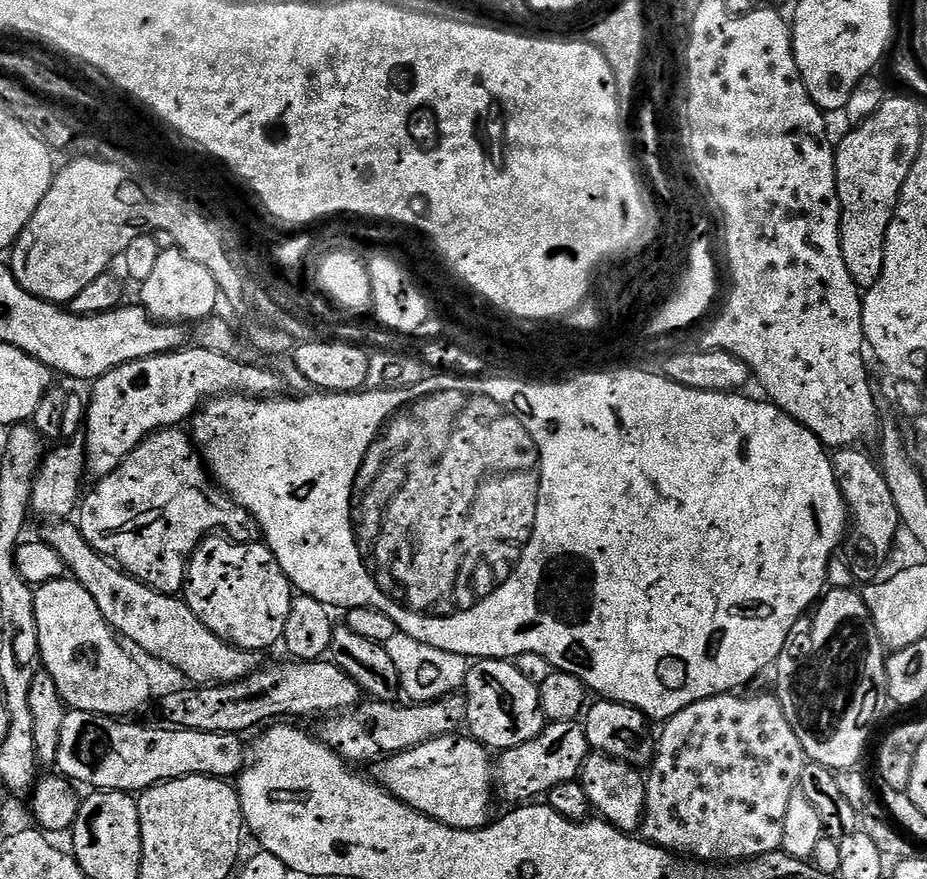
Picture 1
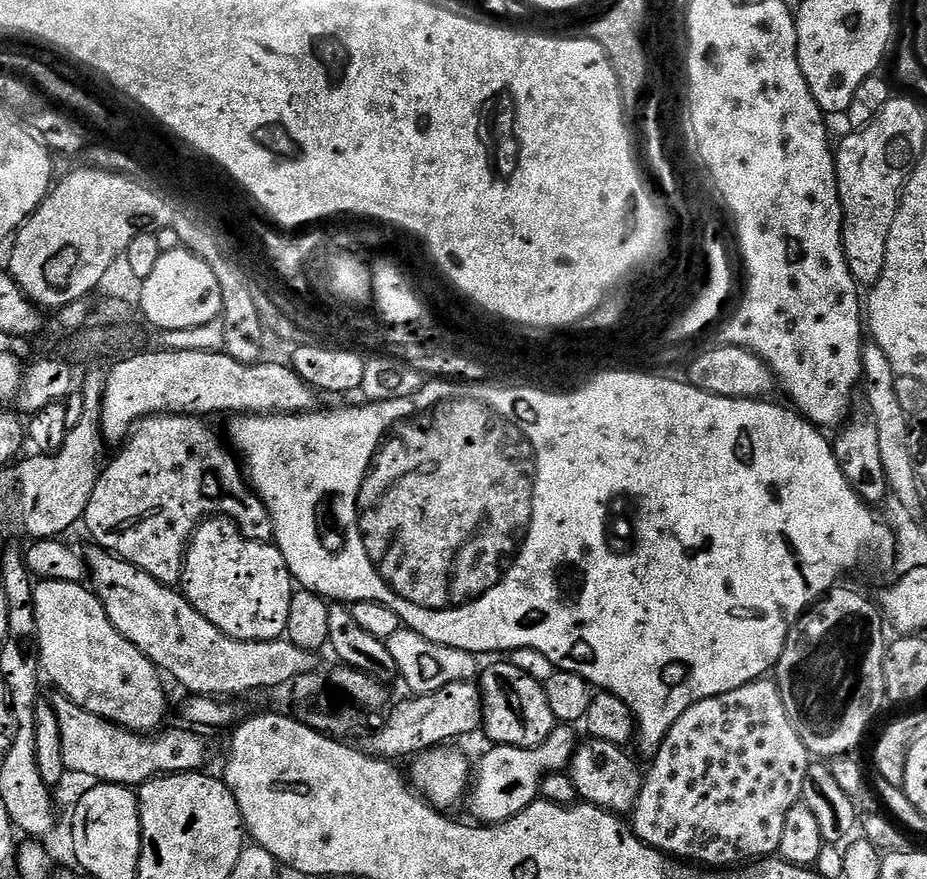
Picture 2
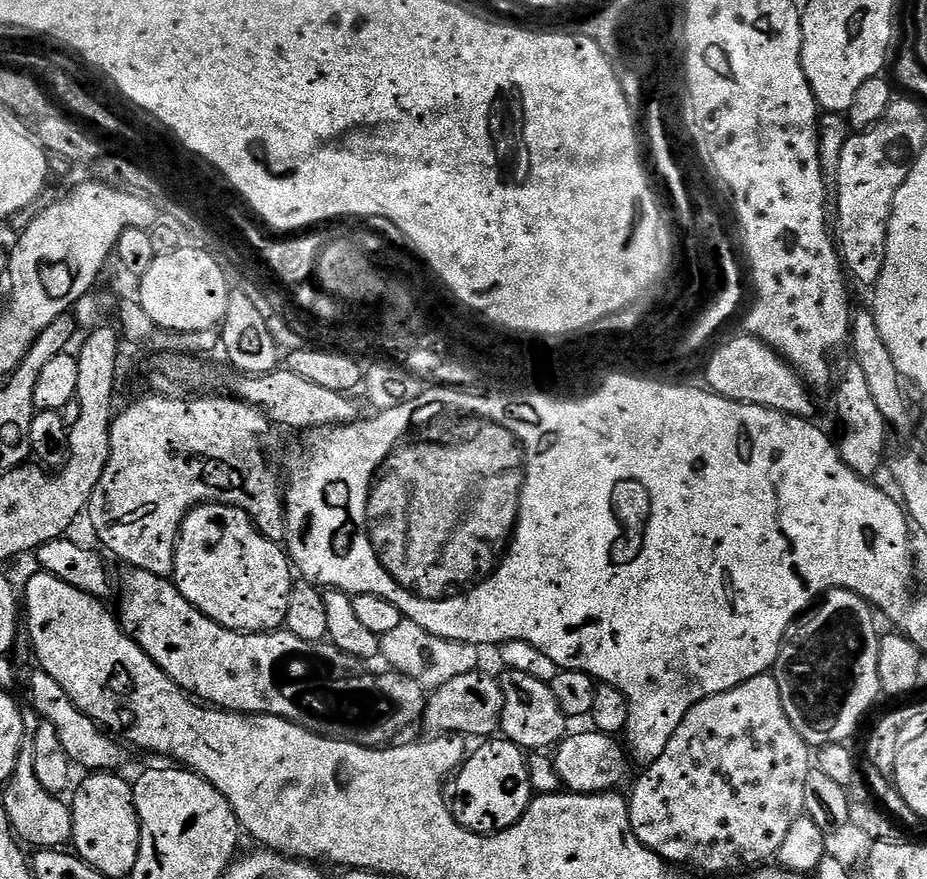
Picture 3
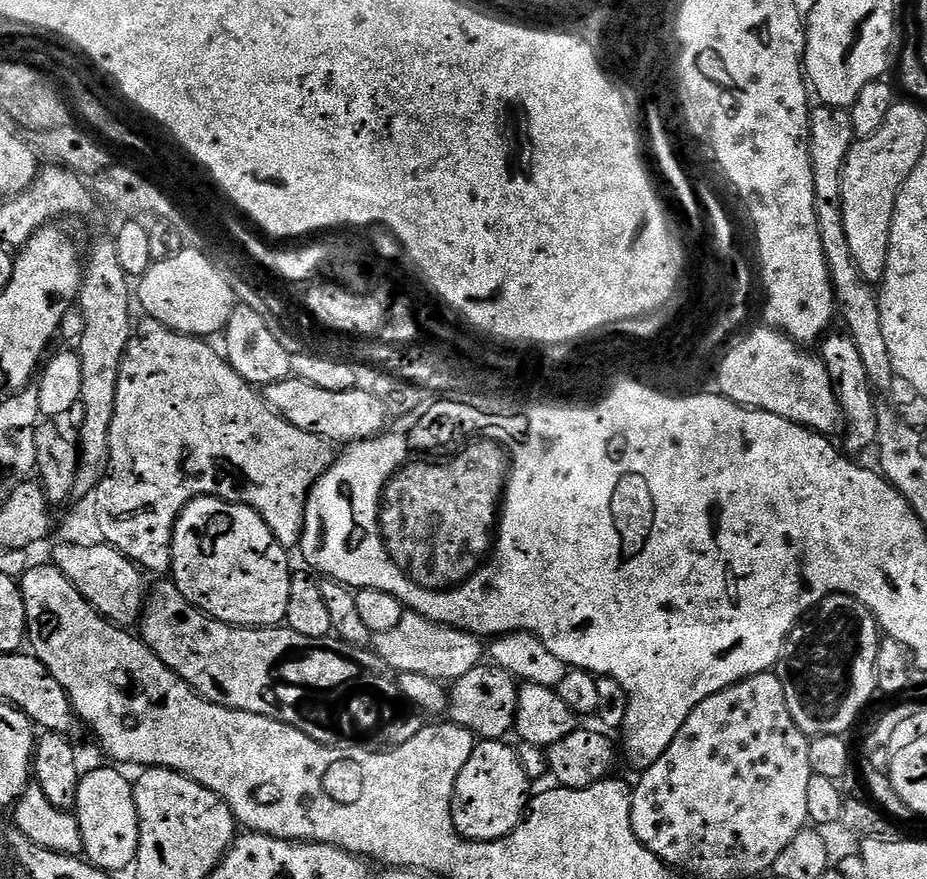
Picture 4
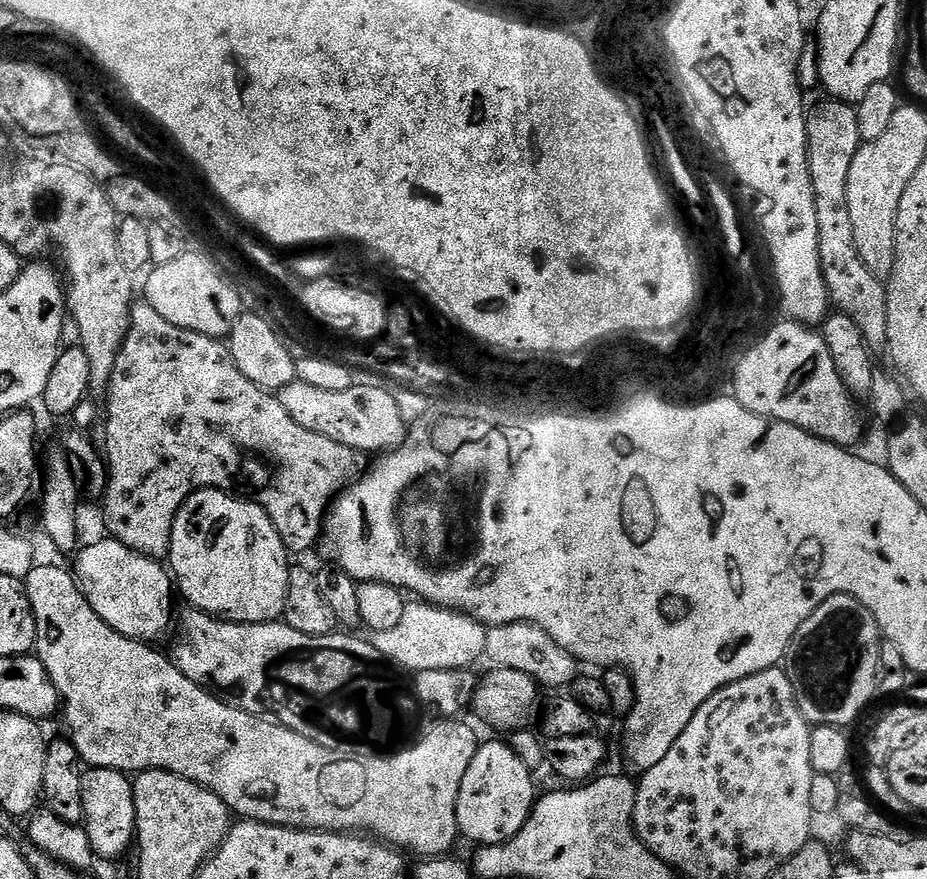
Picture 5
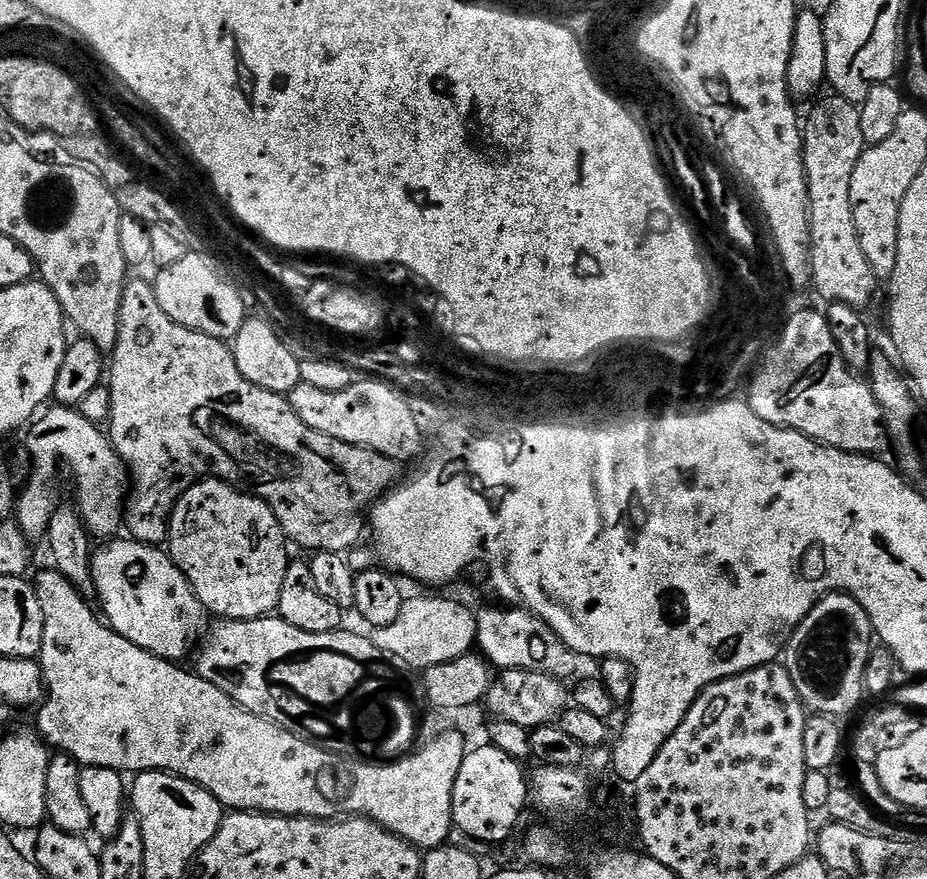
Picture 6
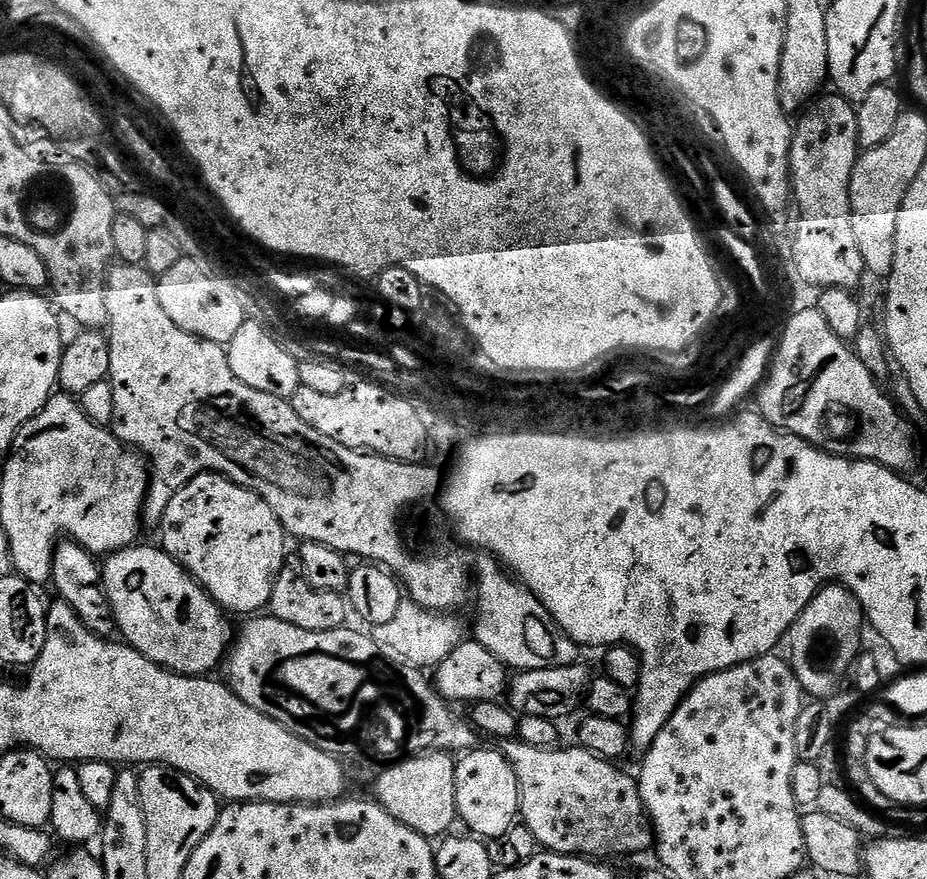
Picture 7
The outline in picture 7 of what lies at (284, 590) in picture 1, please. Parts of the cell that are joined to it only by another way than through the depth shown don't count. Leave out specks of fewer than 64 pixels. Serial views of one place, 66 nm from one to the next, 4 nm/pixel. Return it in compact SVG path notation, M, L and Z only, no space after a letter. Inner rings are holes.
M204 472L196 476L166 506L166 514L162 521L164 541L162 547L169 556L178 560L185 572L211 596L212 600L224 609L225 613L237 612L243 618L260 614L272 603L272 591L278 574L284 569L284 527L278 522L274 510L257 492L235 484L218 472Z

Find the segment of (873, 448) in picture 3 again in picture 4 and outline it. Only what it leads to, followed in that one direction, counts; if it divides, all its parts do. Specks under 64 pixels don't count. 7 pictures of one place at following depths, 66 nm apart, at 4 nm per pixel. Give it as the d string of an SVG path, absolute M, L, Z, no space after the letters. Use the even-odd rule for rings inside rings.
M829 331L819 341L818 355L828 368L828 373L832 379L832 389L838 398L840 415L844 423L842 428L842 433L844 432L843 451L848 454L856 454L852 452L864 452L868 447L871 449L876 444L876 435L878 434L876 405L878 397L876 397L877 393L866 374L862 358L858 355L858 346L854 346L854 338L849 336L847 331L836 331Z

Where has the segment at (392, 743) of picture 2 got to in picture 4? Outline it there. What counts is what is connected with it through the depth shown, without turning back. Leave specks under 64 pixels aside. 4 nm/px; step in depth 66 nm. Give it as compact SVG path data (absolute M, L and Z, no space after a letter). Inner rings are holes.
M479 666L457 680L448 688L447 719L470 730L480 740L504 740L507 732L516 726L516 707L520 688L515 676L495 666Z

